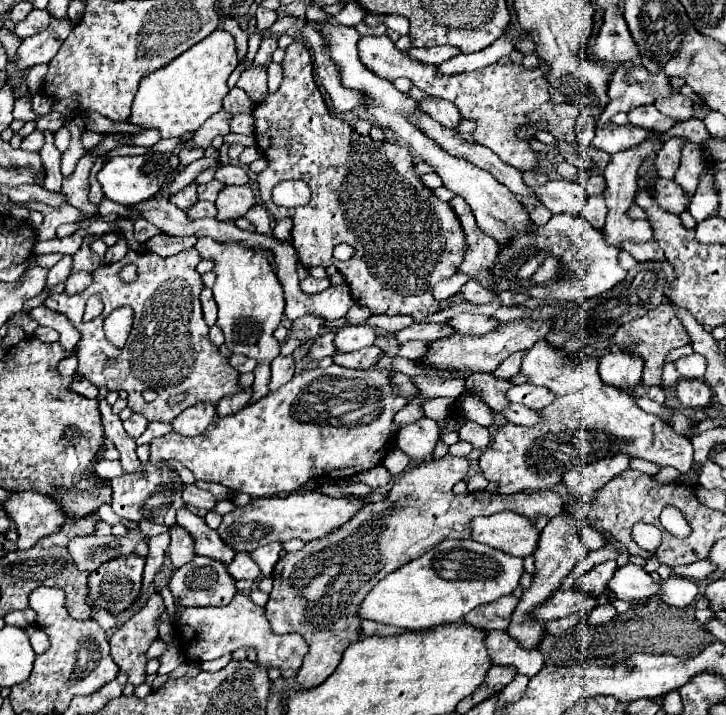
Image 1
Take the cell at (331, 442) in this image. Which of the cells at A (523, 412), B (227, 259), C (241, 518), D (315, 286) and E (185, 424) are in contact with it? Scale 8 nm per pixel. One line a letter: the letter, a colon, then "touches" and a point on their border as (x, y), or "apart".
A: apart
B: touches (260, 397)
C: touches (265, 496)
D: apart
E: touches (194, 435)

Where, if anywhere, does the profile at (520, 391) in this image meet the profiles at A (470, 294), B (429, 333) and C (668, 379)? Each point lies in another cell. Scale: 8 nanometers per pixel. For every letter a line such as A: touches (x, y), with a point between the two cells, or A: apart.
A: apart
B: apart
C: apart

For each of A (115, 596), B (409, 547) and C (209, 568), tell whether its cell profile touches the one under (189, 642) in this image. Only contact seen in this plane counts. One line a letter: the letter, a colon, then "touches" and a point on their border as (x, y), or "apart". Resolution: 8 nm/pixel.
A: apart
B: touches (288, 633)
C: touches (214, 606)

